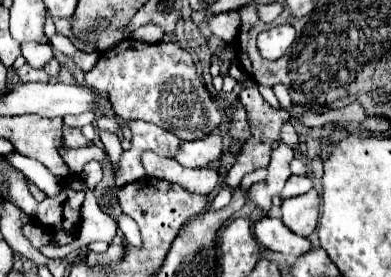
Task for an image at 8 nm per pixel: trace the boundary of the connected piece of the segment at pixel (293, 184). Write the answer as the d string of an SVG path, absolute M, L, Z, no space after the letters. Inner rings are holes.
M291 176L291 178L287 180L287 184L285 184L285 188L281 190L281 198L301 196L301 194L309 192L313 186L315 186L315 182L313 182L309 176L305 176L305 178L301 178L301 176Z

